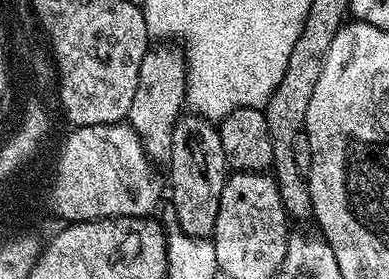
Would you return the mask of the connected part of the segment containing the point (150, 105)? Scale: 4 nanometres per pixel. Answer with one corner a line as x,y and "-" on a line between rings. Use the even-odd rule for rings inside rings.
158,43
147,49
144,59
140,63
140,79
136,83
136,96
132,98
132,107
128,118
130,128
134,129
138,138
142,140
146,156
154,163
169,162
172,155
172,131
186,105
186,66
176,49
176,54
174,54
173,47
175,49
175,46
170,43

